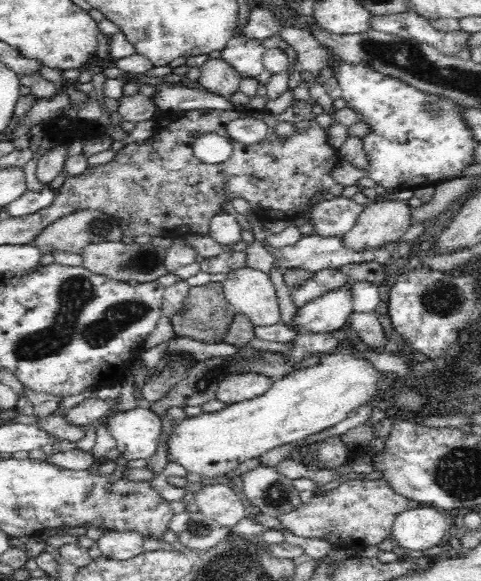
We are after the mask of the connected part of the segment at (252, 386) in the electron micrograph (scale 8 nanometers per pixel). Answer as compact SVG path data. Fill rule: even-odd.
M235 373L221 378L215 395L227 405L235 405L265 395L274 382L274 377L265 373Z

